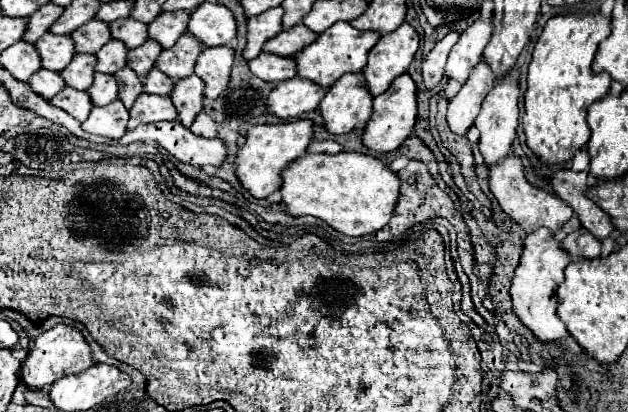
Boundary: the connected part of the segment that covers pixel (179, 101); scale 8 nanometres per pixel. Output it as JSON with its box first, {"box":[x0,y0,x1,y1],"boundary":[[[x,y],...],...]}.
{"box":[171,74,205,128],"boundary":[[[195,74],[175,82],[175,88],[171,92],[171,100],[179,112],[181,124],[185,124],[187,128],[193,124],[197,114],[203,112],[203,100],[205,100],[203,90],[205,90],[205,84]]]}

